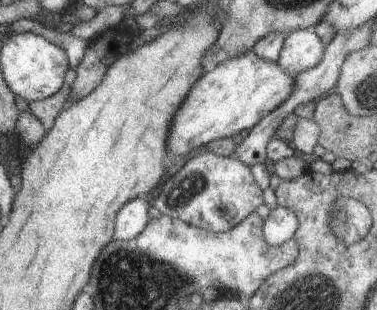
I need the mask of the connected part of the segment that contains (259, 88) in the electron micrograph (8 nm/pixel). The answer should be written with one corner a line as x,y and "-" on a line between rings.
248,51
227,63
214,66
212,70
204,71
171,124
168,139
170,157
173,160
176,157
186,157
186,154
196,148
202,149
208,142
250,130
291,95
294,84
294,74
278,62
264,60
254,51

